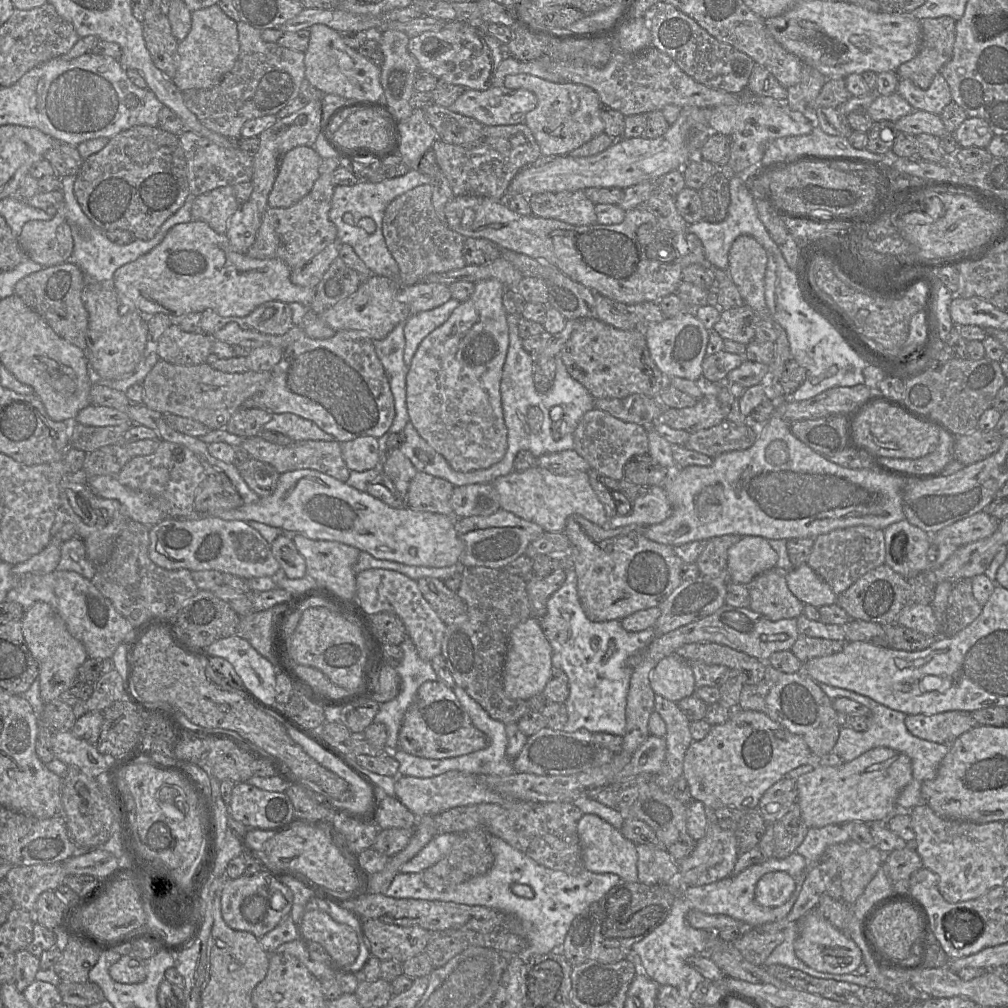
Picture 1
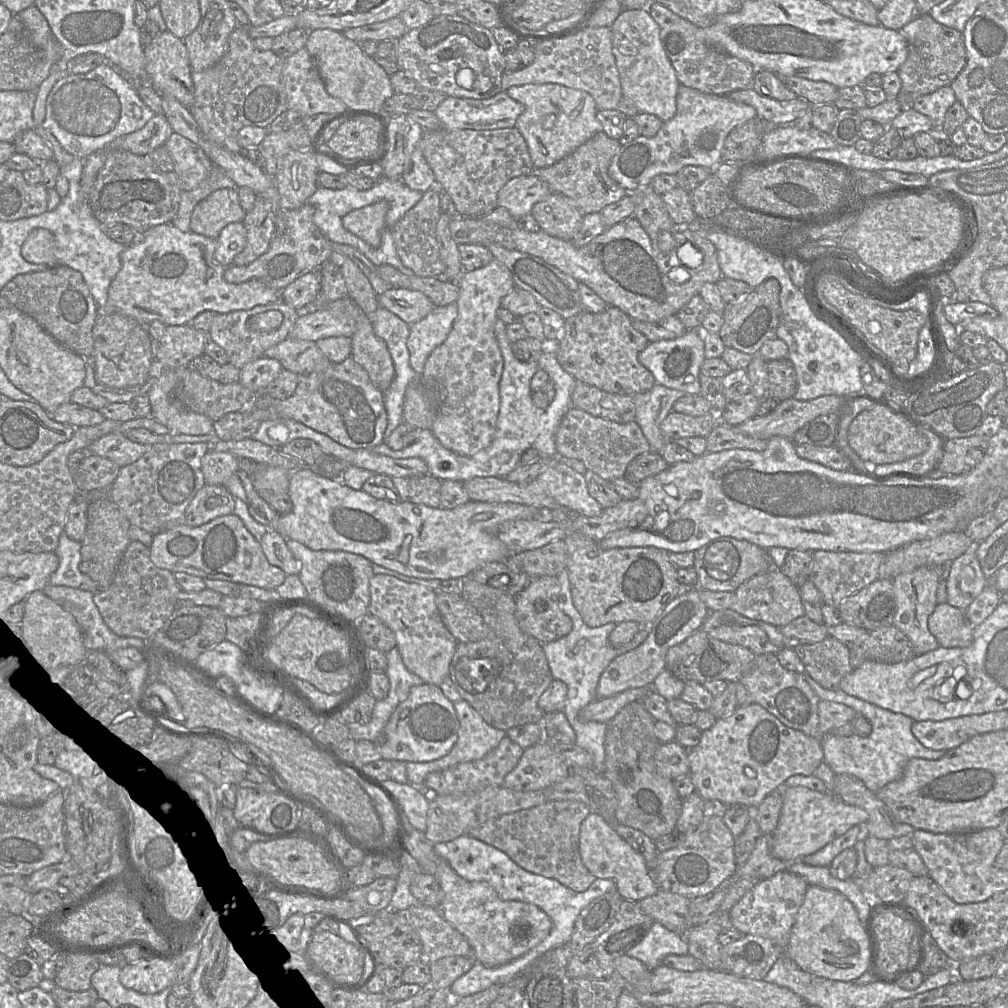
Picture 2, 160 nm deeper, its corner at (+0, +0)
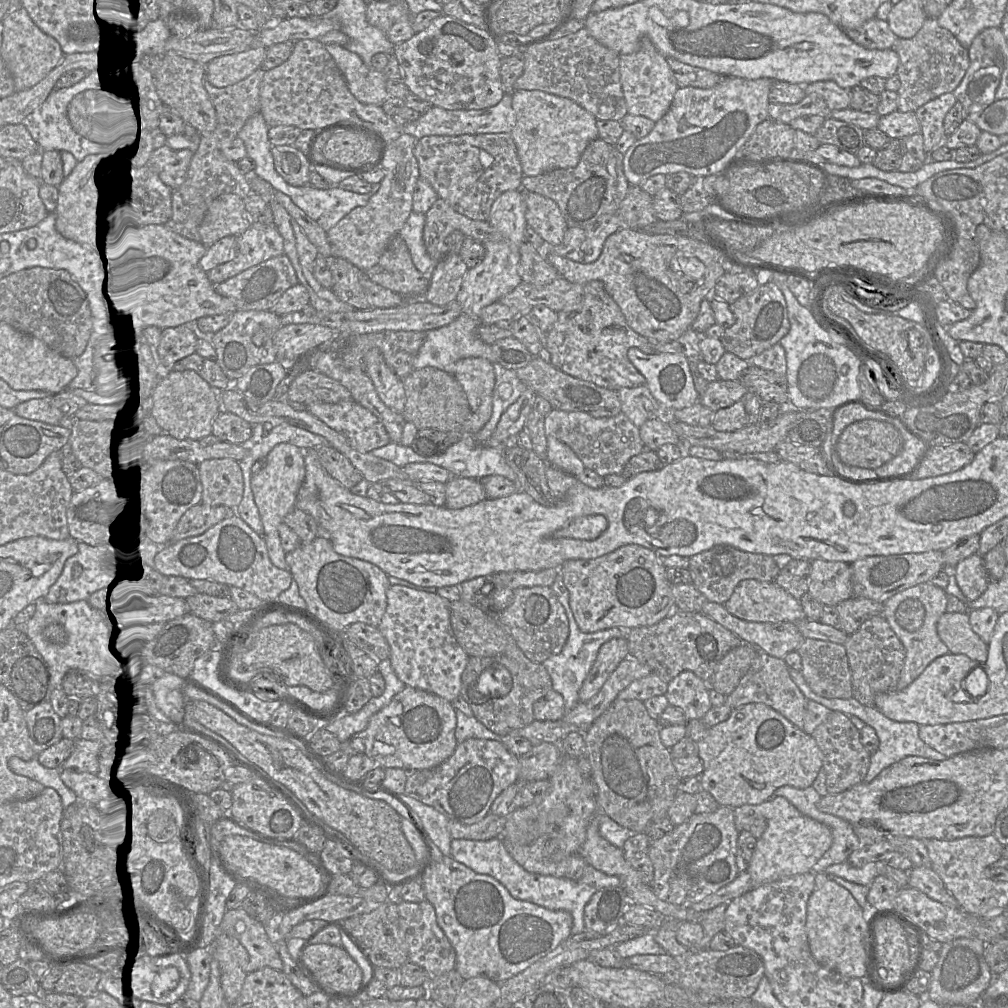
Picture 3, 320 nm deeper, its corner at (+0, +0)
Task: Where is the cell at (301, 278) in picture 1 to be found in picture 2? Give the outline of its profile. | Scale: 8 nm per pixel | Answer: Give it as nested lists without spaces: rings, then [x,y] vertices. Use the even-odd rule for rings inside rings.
[[[318,270],[308,272],[282,290],[282,301],[294,309],[314,302],[321,289],[321,275]]]

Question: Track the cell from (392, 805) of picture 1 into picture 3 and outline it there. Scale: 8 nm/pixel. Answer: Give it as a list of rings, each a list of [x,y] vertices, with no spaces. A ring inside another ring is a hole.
[[[444,856],[440,862],[431,861],[418,879],[423,886],[426,900],[435,909],[438,925],[455,950],[455,970],[464,980],[486,976],[501,983],[524,971],[572,935],[573,919],[569,912],[553,911],[515,899],[495,878],[474,872],[452,856]]]

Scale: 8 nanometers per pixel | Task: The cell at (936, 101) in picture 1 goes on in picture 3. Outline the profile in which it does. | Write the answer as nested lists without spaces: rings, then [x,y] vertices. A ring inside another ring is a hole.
[[[949,92],[927,102],[915,111],[921,125],[926,153],[931,153],[935,148],[944,145],[944,119],[956,101],[954,94]]]

